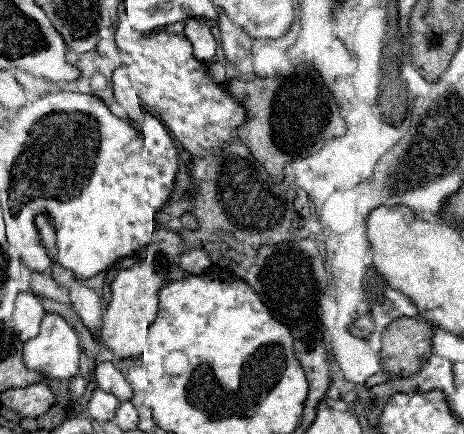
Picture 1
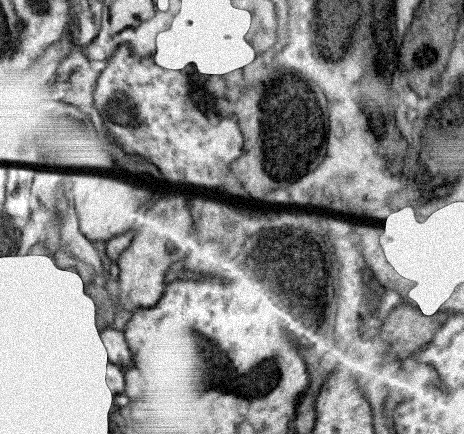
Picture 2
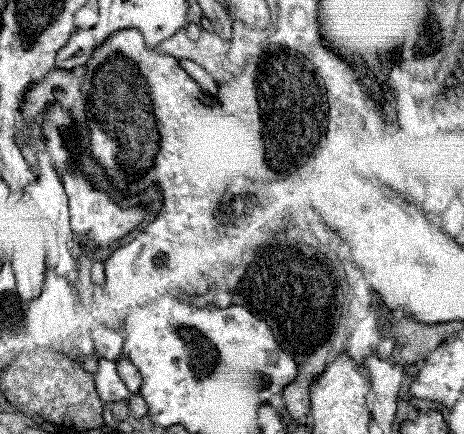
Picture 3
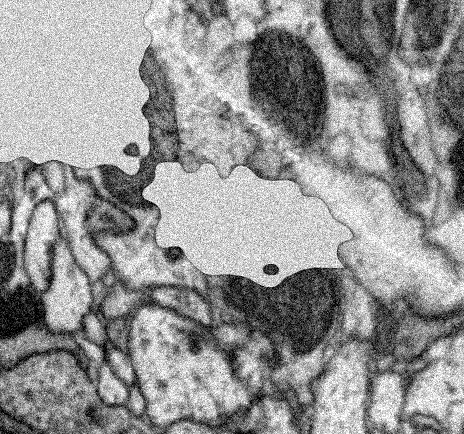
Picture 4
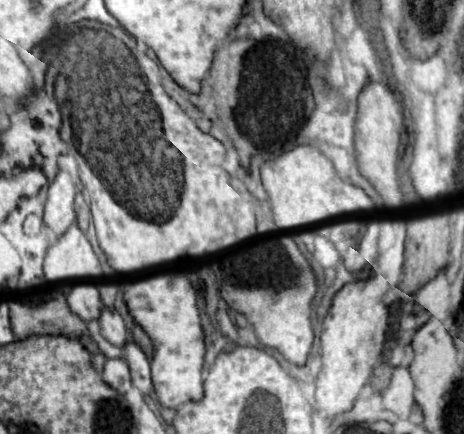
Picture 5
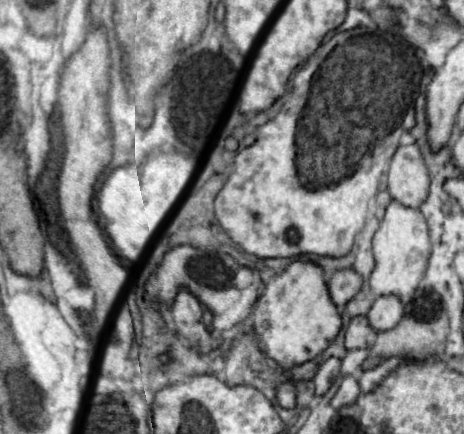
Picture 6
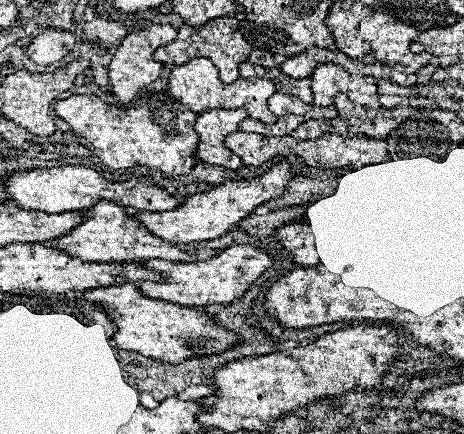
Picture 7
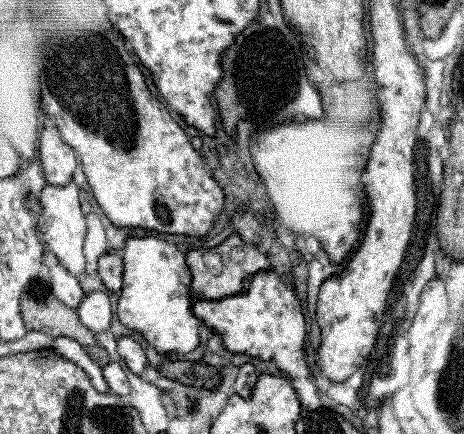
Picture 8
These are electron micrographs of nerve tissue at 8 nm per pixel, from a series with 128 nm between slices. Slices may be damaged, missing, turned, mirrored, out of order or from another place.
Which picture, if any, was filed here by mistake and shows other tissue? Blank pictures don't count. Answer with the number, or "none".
7

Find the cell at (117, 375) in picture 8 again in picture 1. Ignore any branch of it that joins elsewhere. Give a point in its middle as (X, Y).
(103, 407)

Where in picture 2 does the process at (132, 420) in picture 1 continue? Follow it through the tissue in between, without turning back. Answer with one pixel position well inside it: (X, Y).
(135, 385)

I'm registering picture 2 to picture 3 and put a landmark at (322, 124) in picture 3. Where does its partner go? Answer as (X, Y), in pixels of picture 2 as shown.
(320, 132)

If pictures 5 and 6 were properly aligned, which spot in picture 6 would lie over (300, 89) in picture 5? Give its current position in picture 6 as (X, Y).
(172, 103)

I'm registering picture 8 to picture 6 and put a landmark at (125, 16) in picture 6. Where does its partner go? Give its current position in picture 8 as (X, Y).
(349, 23)

